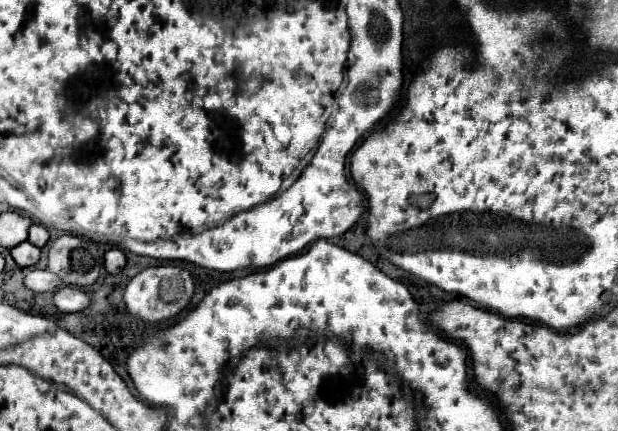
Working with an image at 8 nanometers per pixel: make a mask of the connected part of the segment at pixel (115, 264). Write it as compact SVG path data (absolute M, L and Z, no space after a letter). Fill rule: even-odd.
M110 249L104 255L104 267L108 273L120 273L126 265L126 255L120 249Z

